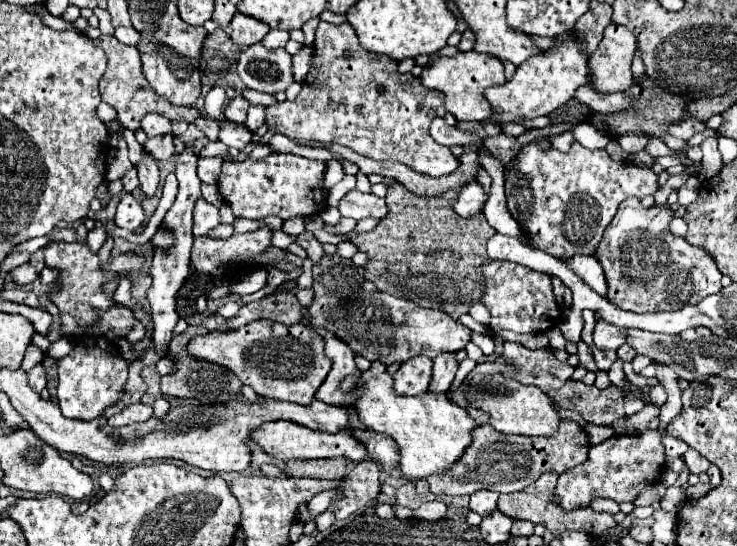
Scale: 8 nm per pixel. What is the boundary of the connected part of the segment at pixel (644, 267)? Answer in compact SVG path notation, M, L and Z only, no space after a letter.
M625 199L619 205L613 221L609 223L603 241L595 249L595 259L605 269L607 277L607 299L613 301L617 307L635 313L677 311L686 304L696 305L703 297L721 291L721 271L715 267L715 259L711 259L709 251L703 247L695 247L687 243L685 237L677 237L669 231L669 223L673 221L675 211L669 205L663 207L643 207L641 199Z

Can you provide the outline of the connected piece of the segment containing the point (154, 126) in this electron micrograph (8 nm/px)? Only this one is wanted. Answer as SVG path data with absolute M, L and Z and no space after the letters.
M149 113L149 115L143 117L143 121L141 121L141 129L147 133L147 137L173 133L173 131L171 131L171 123L169 123L169 119L163 119L161 115L155 115L155 113Z

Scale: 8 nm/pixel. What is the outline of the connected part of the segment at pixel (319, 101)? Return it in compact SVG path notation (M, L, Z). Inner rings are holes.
M321 21L315 33L313 63L307 73L307 79L303 81L301 93L297 95L295 101L285 101L267 107L267 123L269 129L275 129L277 133L287 135L289 139L301 145L339 143L369 159L399 161L417 173L429 177L441 177L441 175L451 175L451 171L459 169L459 159L451 153L451 149L435 143L429 134L429 126L436 117L437 107L443 105L443 99L445 95L441 91L423 87L421 79L415 77L413 73L399 73L395 59L365 51L359 45L355 29L349 23L333 25ZM377 87L383 87L385 93L379 93Z

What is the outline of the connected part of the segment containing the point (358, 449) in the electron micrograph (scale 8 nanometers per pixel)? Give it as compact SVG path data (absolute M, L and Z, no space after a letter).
M273 421L273 423L263 423L259 429L251 431L251 439L255 443L259 443L265 453L279 457L283 461L289 459L325 459L325 457L347 457L355 463L365 461L367 457L367 447L363 447L363 443L359 443L351 429L343 429L335 435L327 435L327 431L311 431L309 427L303 427L299 423L293 421Z

